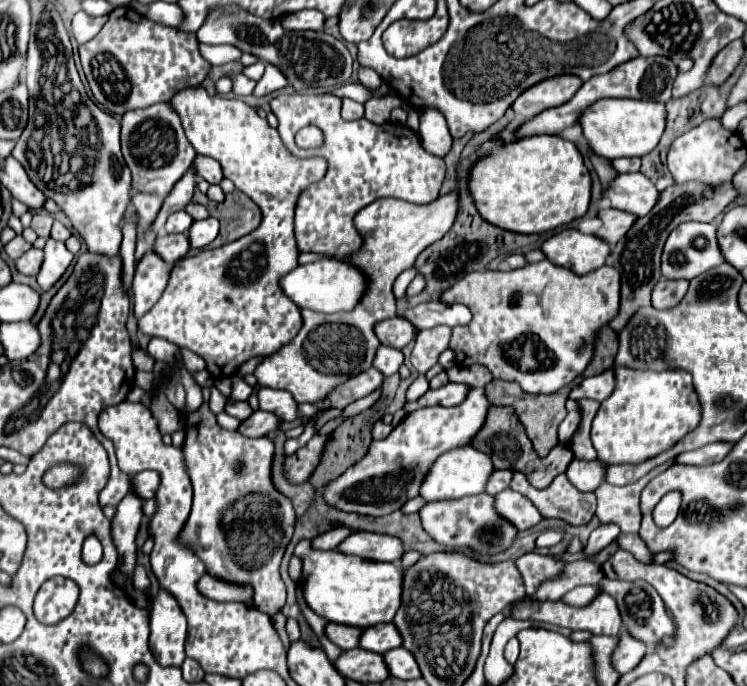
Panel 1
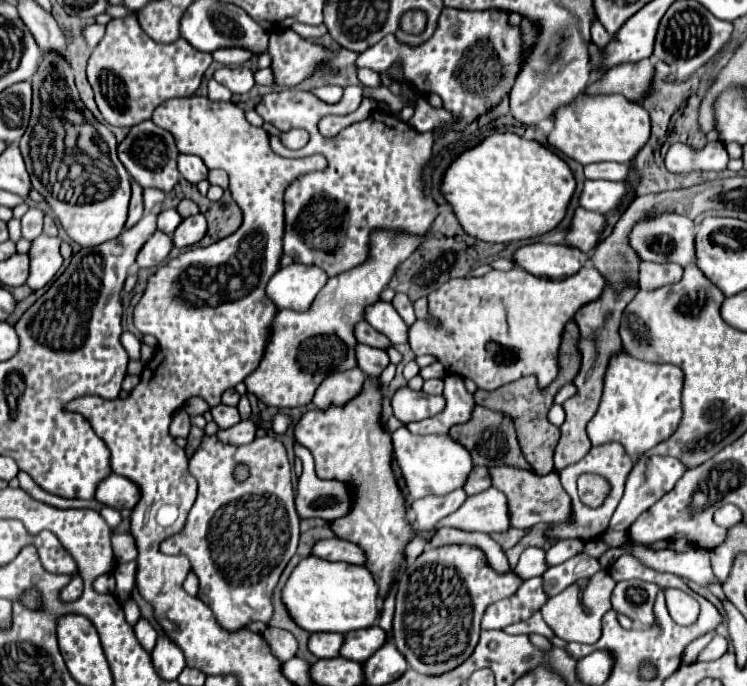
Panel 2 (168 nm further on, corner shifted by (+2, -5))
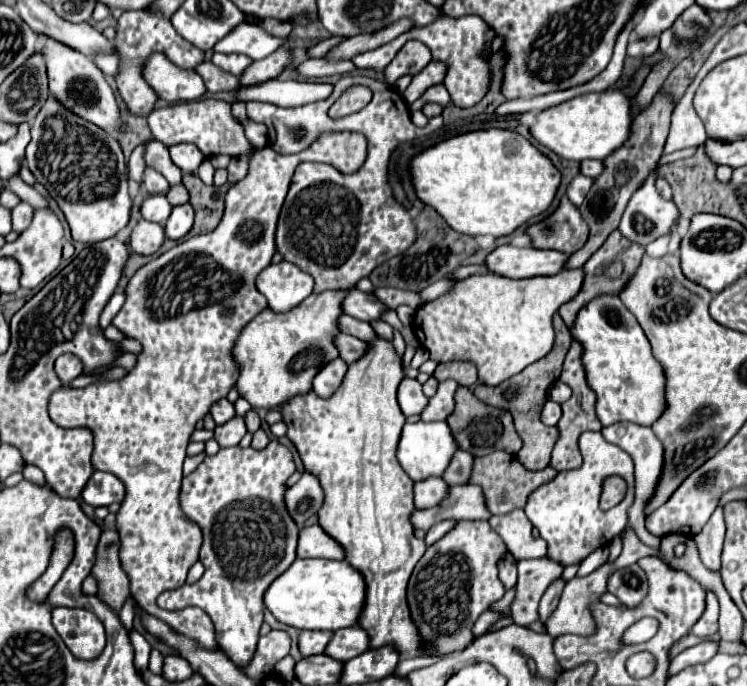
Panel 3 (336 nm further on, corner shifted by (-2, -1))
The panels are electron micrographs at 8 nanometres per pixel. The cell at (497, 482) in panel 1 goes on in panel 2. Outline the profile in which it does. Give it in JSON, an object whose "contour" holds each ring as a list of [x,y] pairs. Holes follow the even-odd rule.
{"contour":[[[474,467],[470,471],[470,477],[466,479],[466,485],[462,487],[468,495],[476,495],[484,489],[490,487],[490,475],[488,475],[488,469],[486,467]]]}

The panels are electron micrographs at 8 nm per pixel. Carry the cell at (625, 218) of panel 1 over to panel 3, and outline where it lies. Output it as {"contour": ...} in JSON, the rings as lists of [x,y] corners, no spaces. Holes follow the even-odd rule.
{"contour":[[[562,197],[560,207],[548,219],[528,227],[526,233],[538,249],[556,249],[572,255],[584,247],[588,239],[588,225],[578,207],[572,205],[568,197]]]}

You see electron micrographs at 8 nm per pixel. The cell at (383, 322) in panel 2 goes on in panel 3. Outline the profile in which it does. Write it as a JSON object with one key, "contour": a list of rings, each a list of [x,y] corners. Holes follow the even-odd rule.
{"contour":[[[358,289],[350,291],[342,305],[344,305],[344,313],[348,313],[360,321],[368,321],[368,323],[380,321],[382,315],[386,311],[390,311],[376,295],[368,295],[368,293],[362,293]]]}

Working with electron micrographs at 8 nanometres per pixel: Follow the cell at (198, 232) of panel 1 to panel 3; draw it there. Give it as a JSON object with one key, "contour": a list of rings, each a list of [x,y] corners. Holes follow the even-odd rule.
{"contour":[[[190,203],[178,205],[178,207],[172,209],[172,215],[164,225],[166,237],[178,241],[192,229],[192,225],[194,225],[194,209],[192,209],[192,205]]]}

